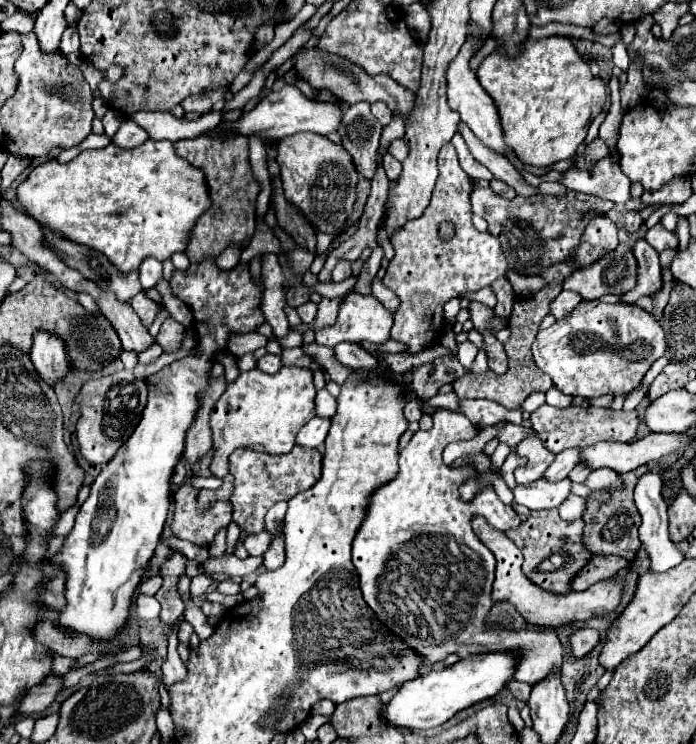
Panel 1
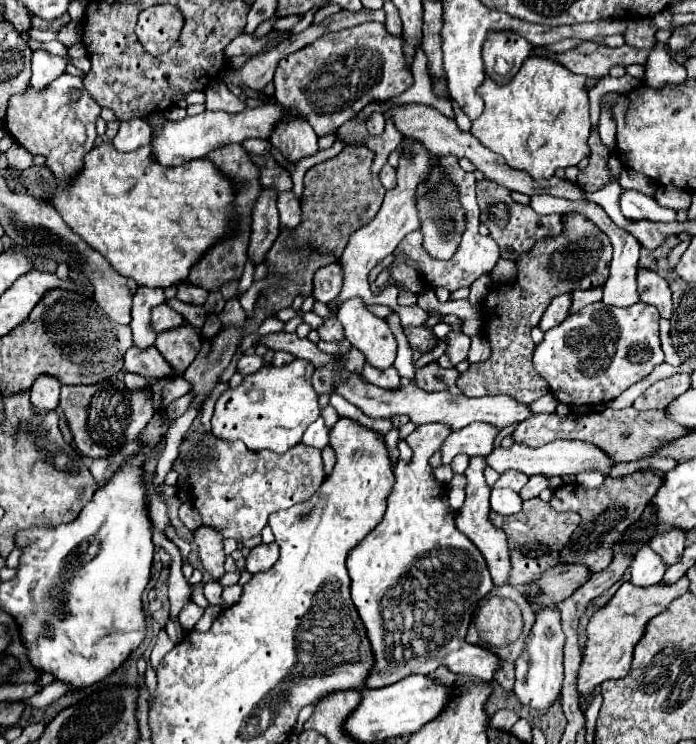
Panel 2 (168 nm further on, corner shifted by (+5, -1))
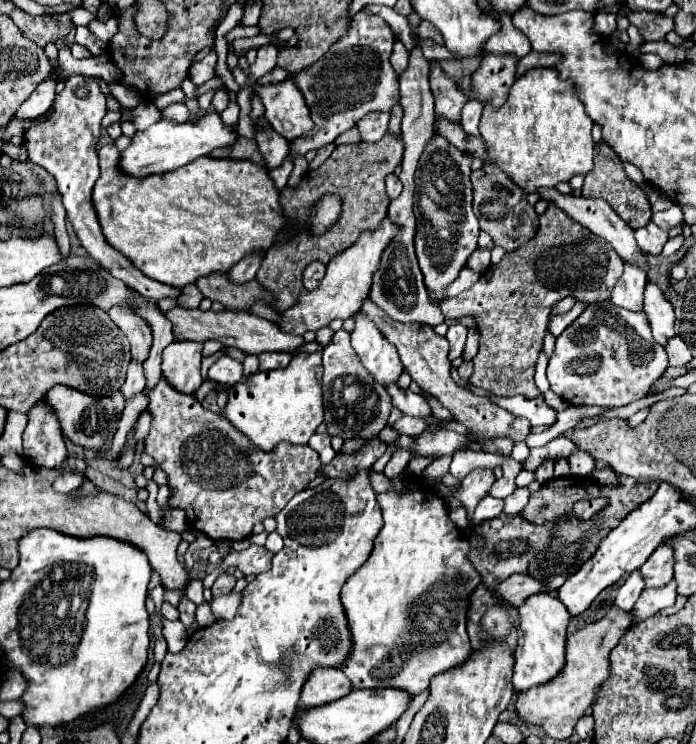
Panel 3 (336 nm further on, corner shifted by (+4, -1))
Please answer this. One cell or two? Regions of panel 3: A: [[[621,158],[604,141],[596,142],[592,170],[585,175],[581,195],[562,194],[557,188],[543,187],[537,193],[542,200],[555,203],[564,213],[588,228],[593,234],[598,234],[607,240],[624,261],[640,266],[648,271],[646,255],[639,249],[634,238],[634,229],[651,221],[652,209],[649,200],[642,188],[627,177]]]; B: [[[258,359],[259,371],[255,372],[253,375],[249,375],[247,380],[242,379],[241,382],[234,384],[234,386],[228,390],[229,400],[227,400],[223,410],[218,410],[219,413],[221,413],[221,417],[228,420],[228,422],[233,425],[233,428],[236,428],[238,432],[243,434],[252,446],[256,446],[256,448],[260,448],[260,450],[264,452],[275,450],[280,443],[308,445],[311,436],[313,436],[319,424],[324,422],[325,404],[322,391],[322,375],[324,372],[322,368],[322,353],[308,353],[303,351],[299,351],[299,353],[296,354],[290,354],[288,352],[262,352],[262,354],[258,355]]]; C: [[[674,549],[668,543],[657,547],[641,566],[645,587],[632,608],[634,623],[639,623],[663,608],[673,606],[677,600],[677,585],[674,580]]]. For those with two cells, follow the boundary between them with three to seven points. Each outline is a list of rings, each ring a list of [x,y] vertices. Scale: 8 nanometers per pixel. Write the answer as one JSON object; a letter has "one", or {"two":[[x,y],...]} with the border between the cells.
{"A":{"two":[[581,195],[602,197],[634,228]]},"B":{"two":[[294,354],[285,367],[259,371]]},"C":{"two":[[673,579],[657,587],[646,588]]}}

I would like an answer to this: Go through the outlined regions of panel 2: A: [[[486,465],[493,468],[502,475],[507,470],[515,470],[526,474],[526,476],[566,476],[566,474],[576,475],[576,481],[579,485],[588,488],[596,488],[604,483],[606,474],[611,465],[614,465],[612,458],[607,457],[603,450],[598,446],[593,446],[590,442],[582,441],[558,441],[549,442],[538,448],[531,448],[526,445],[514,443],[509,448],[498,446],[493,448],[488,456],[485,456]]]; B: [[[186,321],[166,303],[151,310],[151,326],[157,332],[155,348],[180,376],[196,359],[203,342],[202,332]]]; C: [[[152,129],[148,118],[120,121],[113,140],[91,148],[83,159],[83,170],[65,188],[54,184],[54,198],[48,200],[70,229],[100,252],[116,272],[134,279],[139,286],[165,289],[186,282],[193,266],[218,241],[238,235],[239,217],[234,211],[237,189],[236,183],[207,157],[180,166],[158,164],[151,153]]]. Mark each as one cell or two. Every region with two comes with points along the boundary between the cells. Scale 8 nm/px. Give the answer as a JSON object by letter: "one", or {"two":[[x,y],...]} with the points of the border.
{"A":{"two":[[576,475],[590,469],[596,469],[605,475]]},"B":{"two":[[186,322],[184,325],[175,326],[157,333]]},"C":{"two":[[111,141],[122,152],[132,151],[142,145],[149,145]]}}

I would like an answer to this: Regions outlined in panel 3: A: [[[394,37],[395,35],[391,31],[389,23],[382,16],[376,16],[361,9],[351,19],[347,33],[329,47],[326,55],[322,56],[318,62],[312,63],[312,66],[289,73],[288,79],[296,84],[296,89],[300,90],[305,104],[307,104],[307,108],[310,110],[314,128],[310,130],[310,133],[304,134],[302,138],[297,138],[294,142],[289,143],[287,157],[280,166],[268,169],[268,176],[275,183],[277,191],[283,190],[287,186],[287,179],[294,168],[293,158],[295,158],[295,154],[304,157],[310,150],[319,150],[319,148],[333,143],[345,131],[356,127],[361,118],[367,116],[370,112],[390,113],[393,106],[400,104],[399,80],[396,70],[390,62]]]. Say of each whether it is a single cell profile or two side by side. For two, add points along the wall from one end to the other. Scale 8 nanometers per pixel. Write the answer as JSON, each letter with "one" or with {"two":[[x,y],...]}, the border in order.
{"A":"one"}

